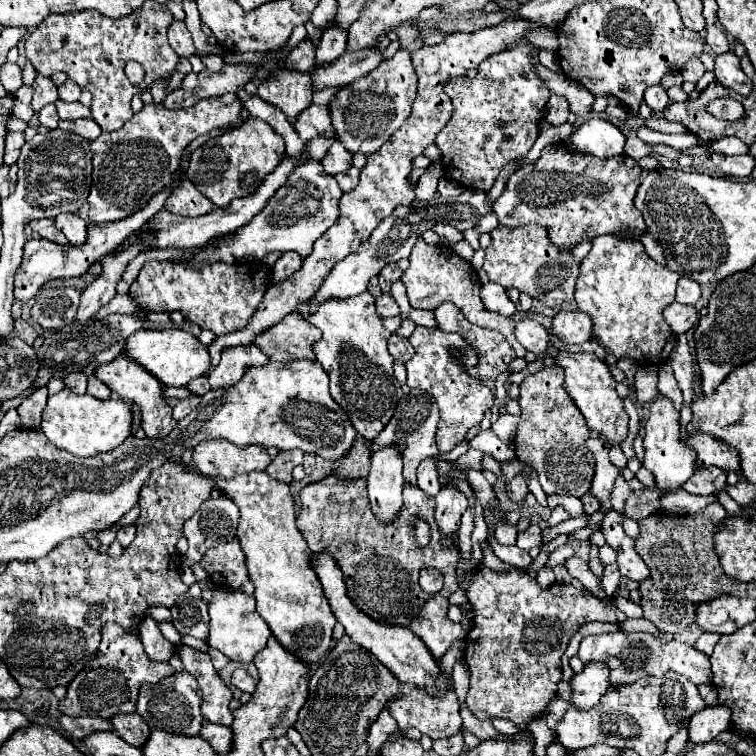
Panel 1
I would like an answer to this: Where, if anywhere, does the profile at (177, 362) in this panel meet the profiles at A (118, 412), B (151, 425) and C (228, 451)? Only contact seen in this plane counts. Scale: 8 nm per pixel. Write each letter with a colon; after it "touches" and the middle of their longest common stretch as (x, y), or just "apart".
A: apart
B: touches (143, 368)
C: apart

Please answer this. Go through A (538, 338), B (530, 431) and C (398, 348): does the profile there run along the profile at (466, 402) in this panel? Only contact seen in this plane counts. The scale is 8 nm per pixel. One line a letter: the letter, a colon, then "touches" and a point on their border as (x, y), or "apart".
A: apart
B: apart
C: touches (413, 348)

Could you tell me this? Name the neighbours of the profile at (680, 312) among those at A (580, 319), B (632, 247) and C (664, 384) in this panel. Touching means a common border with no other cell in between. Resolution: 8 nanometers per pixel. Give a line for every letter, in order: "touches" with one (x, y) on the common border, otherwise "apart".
A: apart
B: touches (665, 319)
C: apart

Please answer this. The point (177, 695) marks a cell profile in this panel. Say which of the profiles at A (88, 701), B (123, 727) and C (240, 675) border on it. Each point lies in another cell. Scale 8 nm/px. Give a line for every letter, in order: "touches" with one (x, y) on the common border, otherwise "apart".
A: touches (150, 683)
B: touches (143, 720)
C: apart

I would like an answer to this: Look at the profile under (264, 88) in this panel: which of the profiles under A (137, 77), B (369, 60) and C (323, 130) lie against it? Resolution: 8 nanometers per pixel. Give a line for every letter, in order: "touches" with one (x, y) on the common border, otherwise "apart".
A: apart
B: touches (311, 82)
C: touches (301, 113)

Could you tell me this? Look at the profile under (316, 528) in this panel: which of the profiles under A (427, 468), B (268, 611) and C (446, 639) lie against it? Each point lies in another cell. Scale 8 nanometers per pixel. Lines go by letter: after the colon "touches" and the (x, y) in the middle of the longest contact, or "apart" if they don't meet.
A: touches (422, 490)
B: touches (301, 532)
C: touches (420, 612)

